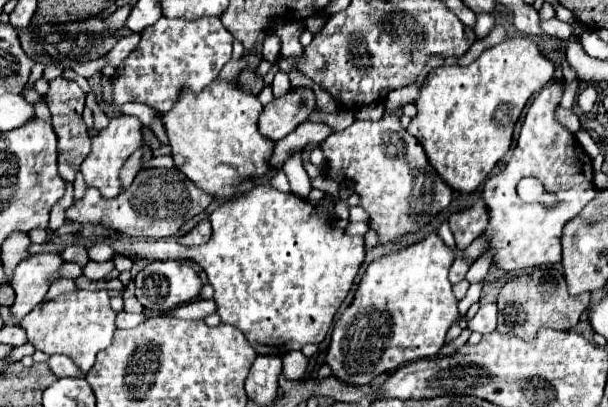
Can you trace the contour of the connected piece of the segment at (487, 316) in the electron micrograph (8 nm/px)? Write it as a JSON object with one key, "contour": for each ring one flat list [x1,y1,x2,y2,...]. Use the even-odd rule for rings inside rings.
{"contour":[[485,303,479,307,479,313,469,321,469,329,477,333,493,333,497,325,497,307,493,303]]}

